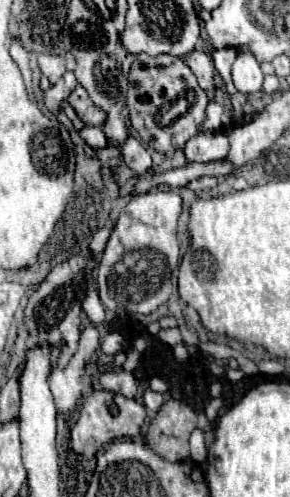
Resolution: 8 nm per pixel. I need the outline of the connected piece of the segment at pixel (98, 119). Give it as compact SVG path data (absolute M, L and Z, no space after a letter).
M78 85L78 87L72 91L72 95L68 97L68 103L76 109L78 117L80 117L86 125L102 125L102 123L106 121L106 111L100 109L100 107L96 107L96 105L92 103L88 91L86 91L82 85Z

